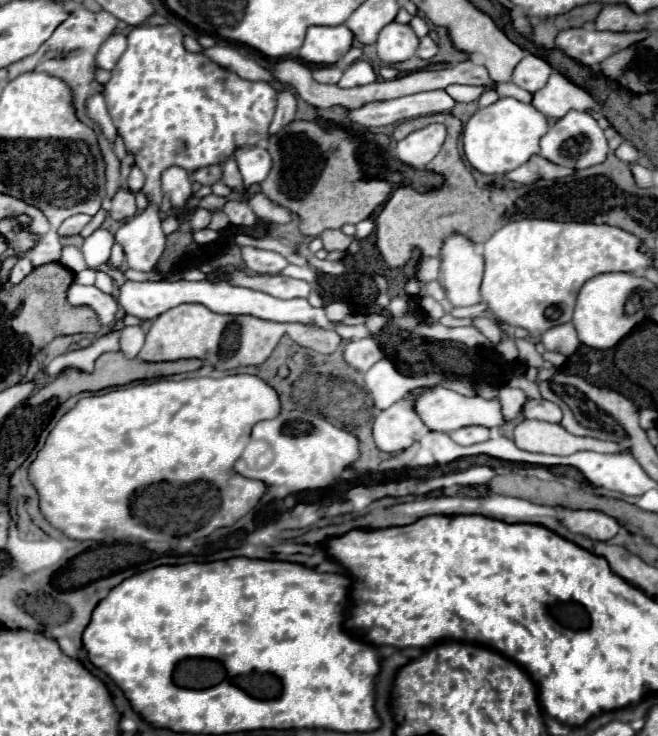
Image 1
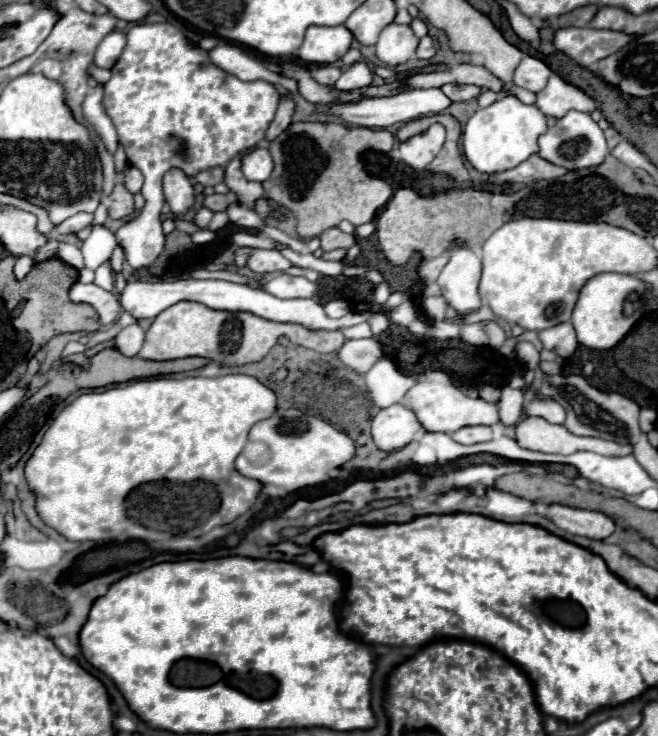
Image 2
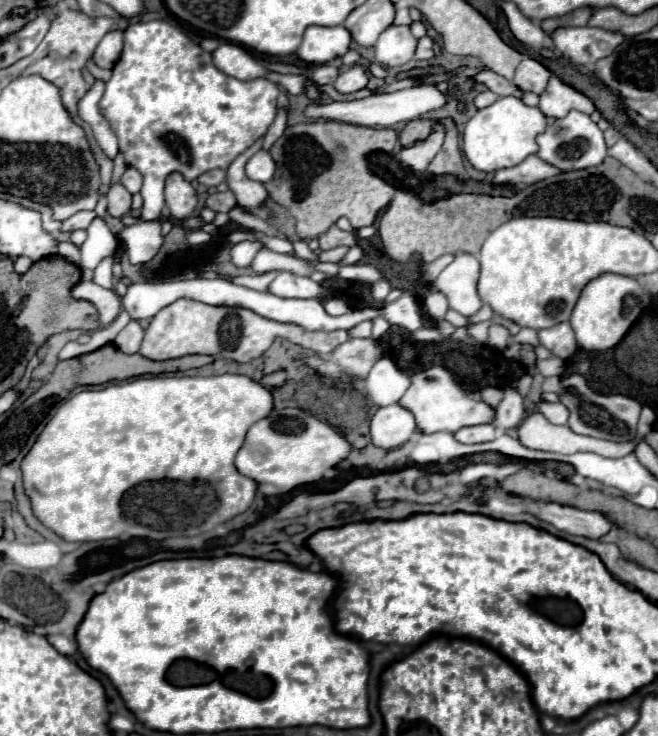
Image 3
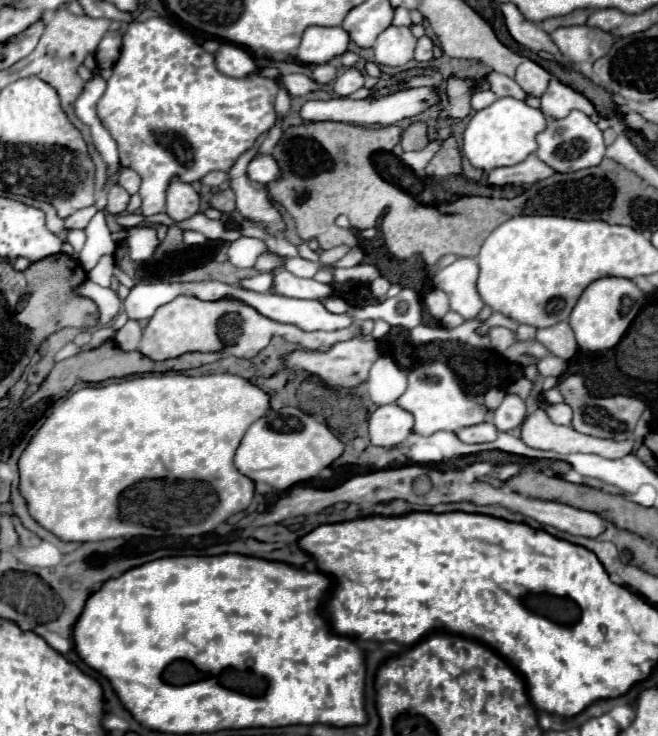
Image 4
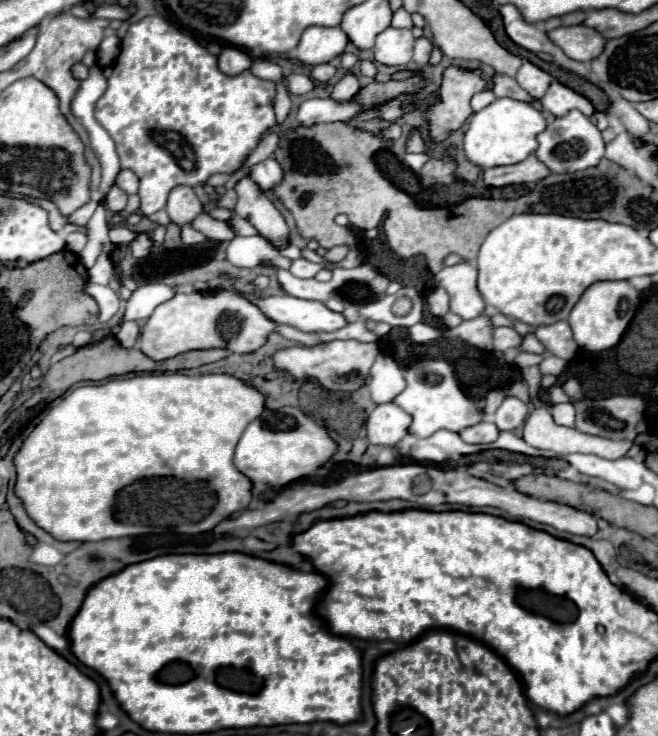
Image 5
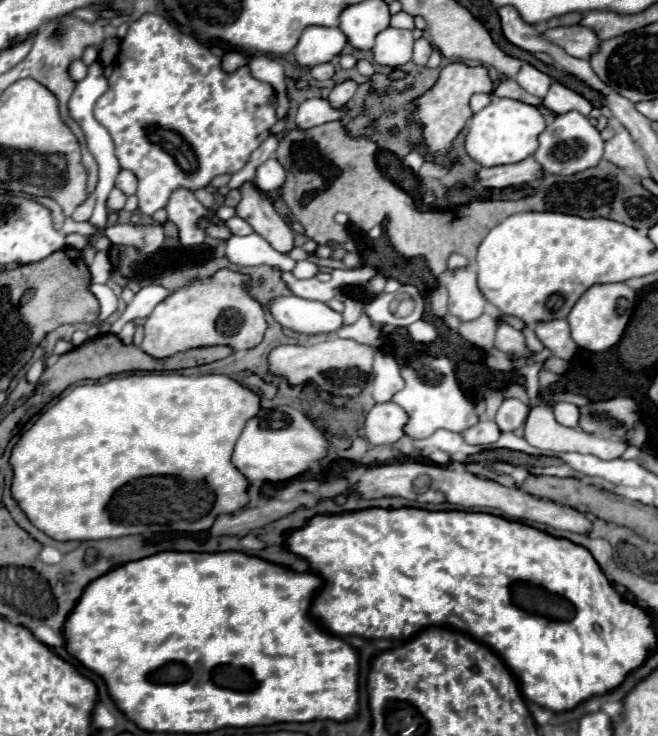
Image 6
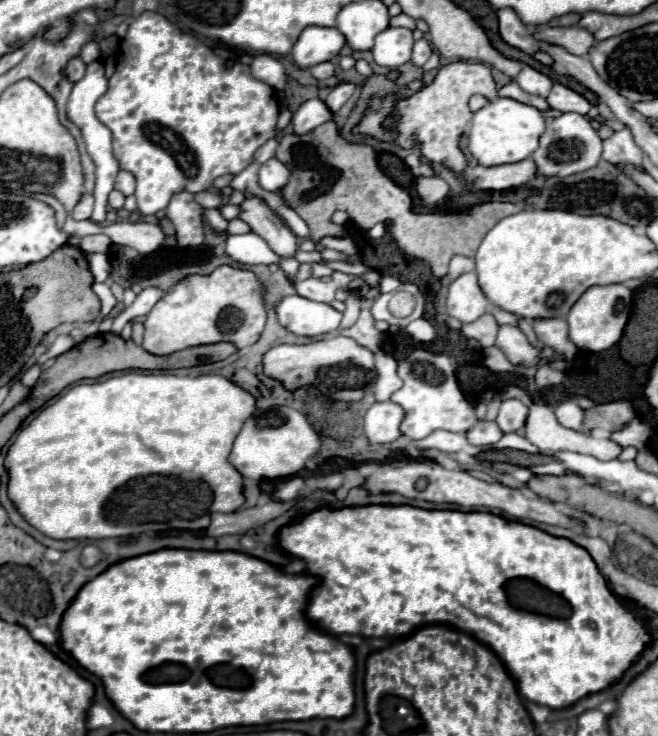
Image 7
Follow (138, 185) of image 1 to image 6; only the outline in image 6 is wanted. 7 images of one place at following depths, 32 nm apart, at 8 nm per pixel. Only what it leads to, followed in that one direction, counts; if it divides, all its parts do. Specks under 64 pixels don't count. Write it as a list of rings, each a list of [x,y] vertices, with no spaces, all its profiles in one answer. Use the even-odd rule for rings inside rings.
[[[120,170],[118,178],[116,178],[116,188],[120,188],[124,194],[134,194],[138,188],[138,180],[130,170]]]

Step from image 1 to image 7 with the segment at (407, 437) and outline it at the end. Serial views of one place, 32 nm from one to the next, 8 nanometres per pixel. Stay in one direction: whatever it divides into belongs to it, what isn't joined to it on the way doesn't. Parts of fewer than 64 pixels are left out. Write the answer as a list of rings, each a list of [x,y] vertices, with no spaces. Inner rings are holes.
[[[376,402],[368,412],[366,412],[366,418],[364,418],[364,432],[366,432],[366,438],[372,442],[372,444],[390,444],[394,440],[398,440],[402,436],[400,432],[400,424],[404,422],[404,410],[394,404],[394,402]]]

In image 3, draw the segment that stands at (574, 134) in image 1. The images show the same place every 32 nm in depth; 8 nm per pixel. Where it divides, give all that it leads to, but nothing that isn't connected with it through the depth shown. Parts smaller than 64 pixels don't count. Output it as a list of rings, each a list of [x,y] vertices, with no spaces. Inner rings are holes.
[[[572,110],[562,120],[556,120],[556,124],[552,128],[548,128],[544,134],[540,134],[538,136],[538,146],[540,146],[538,156],[542,160],[546,160],[548,164],[564,170],[564,172],[598,166],[598,164],[602,164],[602,160],[608,154],[604,134],[598,128],[598,124],[588,114],[578,112],[578,110]]]

